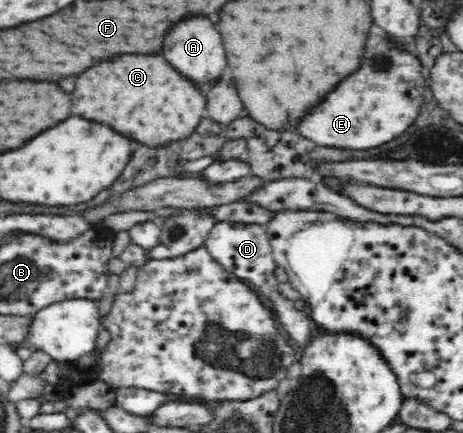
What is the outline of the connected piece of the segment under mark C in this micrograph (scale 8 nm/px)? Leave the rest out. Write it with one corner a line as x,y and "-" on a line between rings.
124,55
122,59
116,59
114,63
102,63
92,67
90,71
84,71
76,79
74,89
74,115
88,119
98,125
108,125
112,131
120,133
122,137
128,137
130,141
136,141
144,147
156,149
156,147
168,147
174,139
182,141
188,135
194,133
196,125
200,123
200,113
204,113
206,99
204,95
190,85
170,63
166,63
164,57
152,57
152,55

